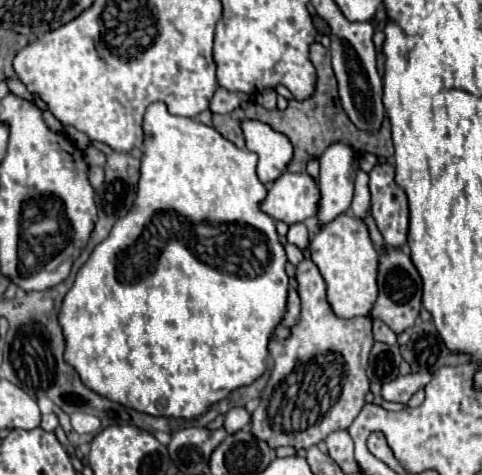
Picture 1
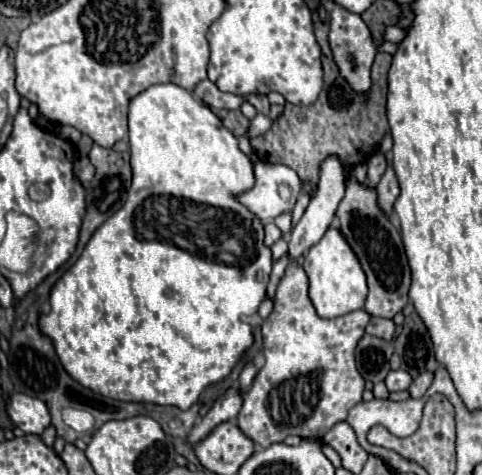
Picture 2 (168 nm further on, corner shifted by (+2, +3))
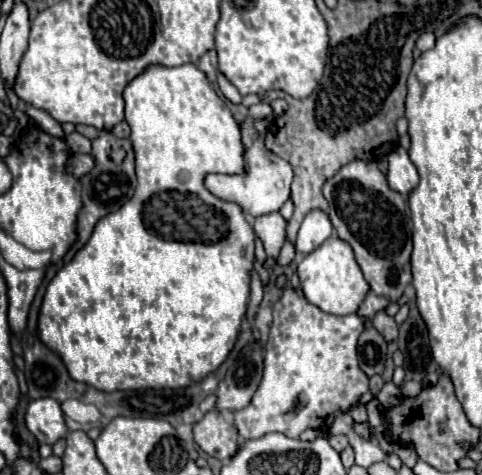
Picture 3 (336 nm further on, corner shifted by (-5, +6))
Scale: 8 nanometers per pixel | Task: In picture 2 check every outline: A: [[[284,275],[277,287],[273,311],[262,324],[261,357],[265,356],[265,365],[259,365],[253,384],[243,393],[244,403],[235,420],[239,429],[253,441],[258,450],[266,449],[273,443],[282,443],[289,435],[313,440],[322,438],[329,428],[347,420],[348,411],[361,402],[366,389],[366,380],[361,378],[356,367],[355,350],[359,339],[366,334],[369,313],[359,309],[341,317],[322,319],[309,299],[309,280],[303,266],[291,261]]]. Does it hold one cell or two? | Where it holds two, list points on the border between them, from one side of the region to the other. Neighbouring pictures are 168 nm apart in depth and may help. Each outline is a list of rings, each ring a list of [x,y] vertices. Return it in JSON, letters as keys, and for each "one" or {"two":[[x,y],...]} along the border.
{"A":"one"}

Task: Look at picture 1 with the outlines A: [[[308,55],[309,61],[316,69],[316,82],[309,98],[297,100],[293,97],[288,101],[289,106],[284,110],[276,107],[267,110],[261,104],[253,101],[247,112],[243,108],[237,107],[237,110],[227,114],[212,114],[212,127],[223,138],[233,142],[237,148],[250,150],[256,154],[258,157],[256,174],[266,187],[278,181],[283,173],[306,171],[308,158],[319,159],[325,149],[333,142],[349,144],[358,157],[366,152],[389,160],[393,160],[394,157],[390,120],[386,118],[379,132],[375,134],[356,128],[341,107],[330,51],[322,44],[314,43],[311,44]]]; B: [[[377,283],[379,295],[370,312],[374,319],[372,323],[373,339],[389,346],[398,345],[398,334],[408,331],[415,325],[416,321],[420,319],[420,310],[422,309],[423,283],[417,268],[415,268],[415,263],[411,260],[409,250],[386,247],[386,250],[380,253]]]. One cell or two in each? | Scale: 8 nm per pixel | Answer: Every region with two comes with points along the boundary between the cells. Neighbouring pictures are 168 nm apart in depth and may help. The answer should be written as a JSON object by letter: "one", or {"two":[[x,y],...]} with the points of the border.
{"A":{"two":[[246,148],[239,123],[244,118],[265,121],[283,133],[294,148],[288,170]]},"B":{"two":[[374,319],[381,319],[397,334]]}}

